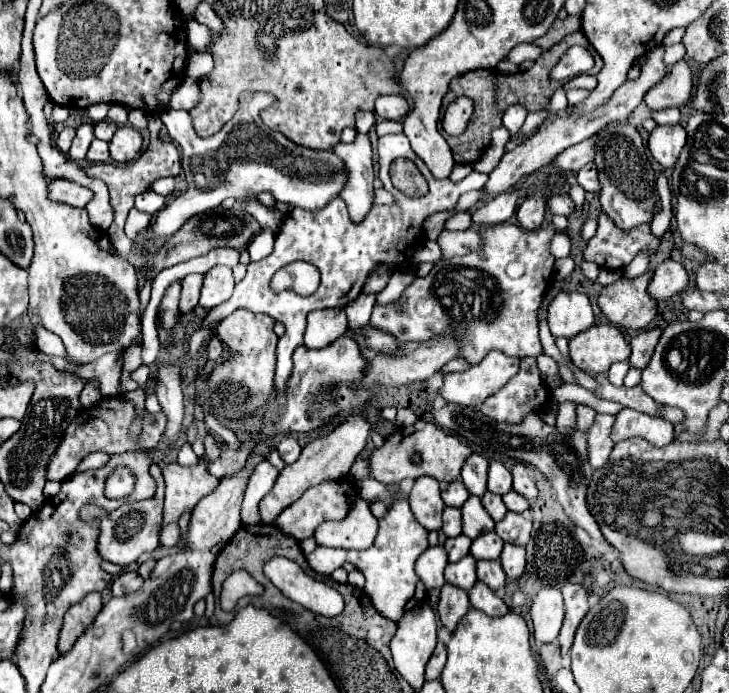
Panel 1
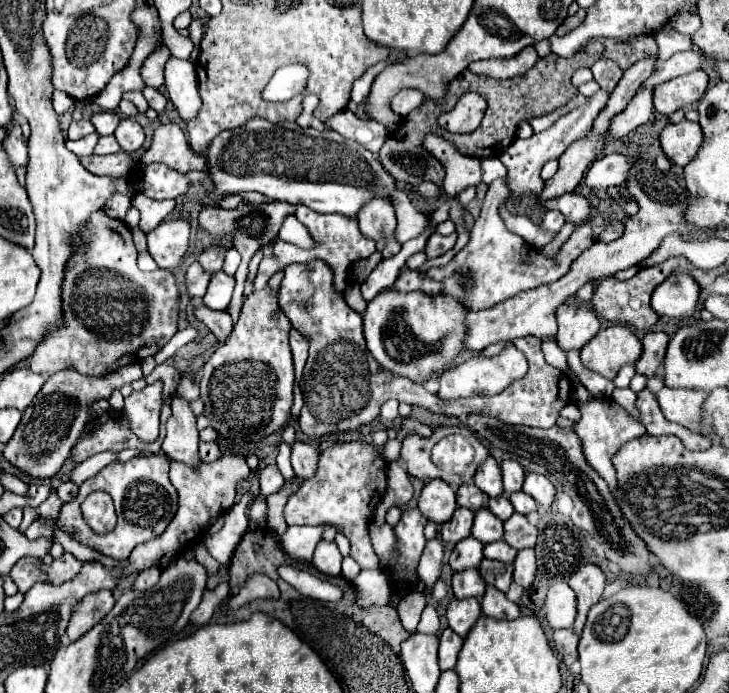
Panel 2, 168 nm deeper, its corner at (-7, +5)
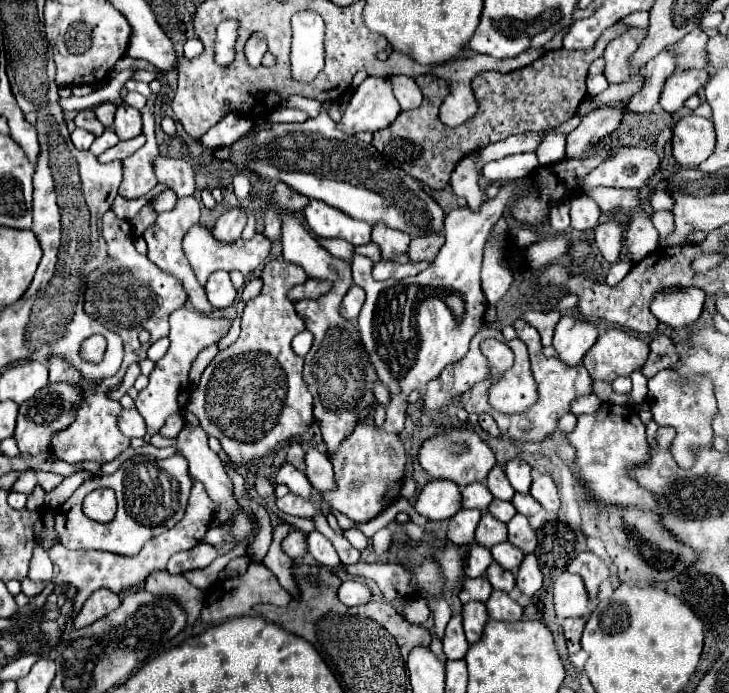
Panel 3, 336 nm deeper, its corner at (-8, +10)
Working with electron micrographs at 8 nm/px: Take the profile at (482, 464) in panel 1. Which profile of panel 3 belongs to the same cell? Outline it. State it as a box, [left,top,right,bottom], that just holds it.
[487,466,515,500]

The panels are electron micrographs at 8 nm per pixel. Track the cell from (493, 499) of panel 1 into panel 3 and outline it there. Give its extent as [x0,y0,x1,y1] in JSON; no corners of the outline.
[487,500,517,522]

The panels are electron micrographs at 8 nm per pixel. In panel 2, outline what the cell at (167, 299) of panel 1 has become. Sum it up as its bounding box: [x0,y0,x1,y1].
[186,263,210,299]

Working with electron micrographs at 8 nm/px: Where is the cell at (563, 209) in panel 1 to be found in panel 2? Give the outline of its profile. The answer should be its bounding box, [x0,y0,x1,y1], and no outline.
[542,193,590,225]

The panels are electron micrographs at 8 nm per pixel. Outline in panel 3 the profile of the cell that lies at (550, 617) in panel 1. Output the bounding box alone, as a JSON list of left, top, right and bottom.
[555,572,591,618]

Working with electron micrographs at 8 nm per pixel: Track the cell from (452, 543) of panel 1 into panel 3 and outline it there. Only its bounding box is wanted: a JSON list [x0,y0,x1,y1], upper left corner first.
[465,544,493,578]

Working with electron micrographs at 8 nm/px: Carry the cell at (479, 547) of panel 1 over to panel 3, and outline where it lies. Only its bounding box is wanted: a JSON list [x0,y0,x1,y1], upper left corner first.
[491,542,525,572]

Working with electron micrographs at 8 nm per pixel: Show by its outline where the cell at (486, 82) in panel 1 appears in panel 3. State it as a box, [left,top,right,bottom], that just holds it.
[371,22,627,190]

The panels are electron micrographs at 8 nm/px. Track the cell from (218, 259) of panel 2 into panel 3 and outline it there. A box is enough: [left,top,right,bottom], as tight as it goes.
[213,208,247,242]

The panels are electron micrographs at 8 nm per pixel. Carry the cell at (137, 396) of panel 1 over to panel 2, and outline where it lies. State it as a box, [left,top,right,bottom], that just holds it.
[124,383,162,443]

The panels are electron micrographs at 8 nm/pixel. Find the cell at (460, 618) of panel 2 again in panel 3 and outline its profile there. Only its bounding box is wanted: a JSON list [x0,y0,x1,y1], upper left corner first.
[463,602,489,644]

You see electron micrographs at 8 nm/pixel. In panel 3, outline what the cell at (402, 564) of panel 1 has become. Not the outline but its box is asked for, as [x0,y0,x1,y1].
[307,530,341,566]

